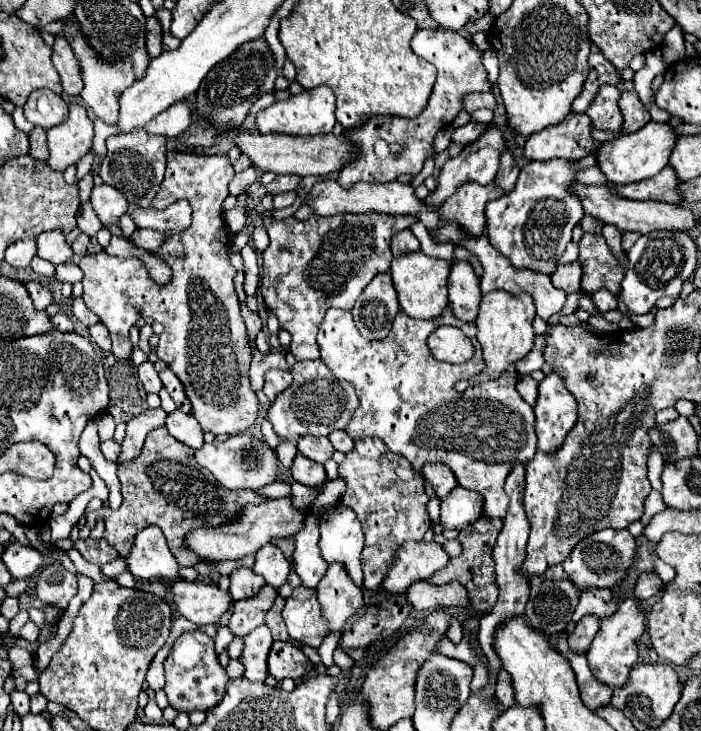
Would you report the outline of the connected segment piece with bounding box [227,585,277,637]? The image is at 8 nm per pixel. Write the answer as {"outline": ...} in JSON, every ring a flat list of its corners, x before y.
{"outline":[[263,587,255,599,237,601,233,605,233,613,229,617,227,627,235,637,247,637,255,627,265,623,265,613,271,609,277,591,273,587]]}

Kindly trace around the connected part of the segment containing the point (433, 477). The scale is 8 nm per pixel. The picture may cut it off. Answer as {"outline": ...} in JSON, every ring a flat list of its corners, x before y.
{"outline":[[427,463,423,467,423,475,431,481,439,499,443,499,451,489,455,489,459,485,453,471,449,471,443,463]]}

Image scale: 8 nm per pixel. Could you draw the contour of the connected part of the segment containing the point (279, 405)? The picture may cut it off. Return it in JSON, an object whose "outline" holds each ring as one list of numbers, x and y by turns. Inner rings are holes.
{"outline":[[319,359,295,363,291,373,293,385,283,391,283,395,279,395,279,399,275,399,267,411,267,419,281,439,297,441,305,435,329,435,331,431,343,429,349,423,355,407,359,405,355,389,349,383,335,379,335,375,331,375,327,365]]}

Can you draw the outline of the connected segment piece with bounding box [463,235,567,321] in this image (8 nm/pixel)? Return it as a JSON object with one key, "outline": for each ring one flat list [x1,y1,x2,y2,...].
{"outline":[[481,235,481,239,471,239,471,243,463,243,465,249,473,251,481,265,483,265,483,277,481,277,481,291,483,295,489,293,489,291,495,291,495,289,503,289,507,293,529,293,535,301,535,307,537,307,537,315,543,317,545,321,559,313,565,305,565,293,557,287,553,287,551,279,547,275,539,275,537,271,517,271,515,267,511,267,511,263,507,263,507,259,503,259,503,255,499,255,499,251,495,251,489,243,489,239,485,235]]}

